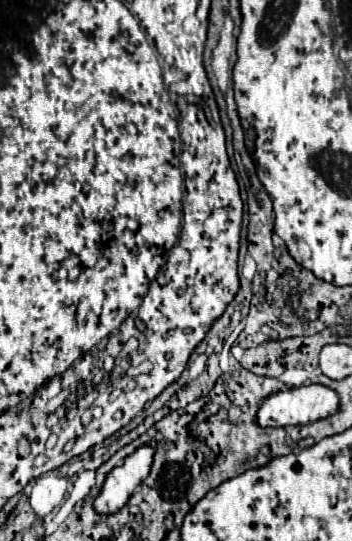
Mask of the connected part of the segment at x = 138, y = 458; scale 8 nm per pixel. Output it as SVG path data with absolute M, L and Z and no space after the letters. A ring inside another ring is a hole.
M142 445L134 453L130 453L122 465L114 467L100 489L100 495L94 499L94 509L100 515L112 515L120 511L128 499L132 497L134 489L148 477L154 459L154 447Z

